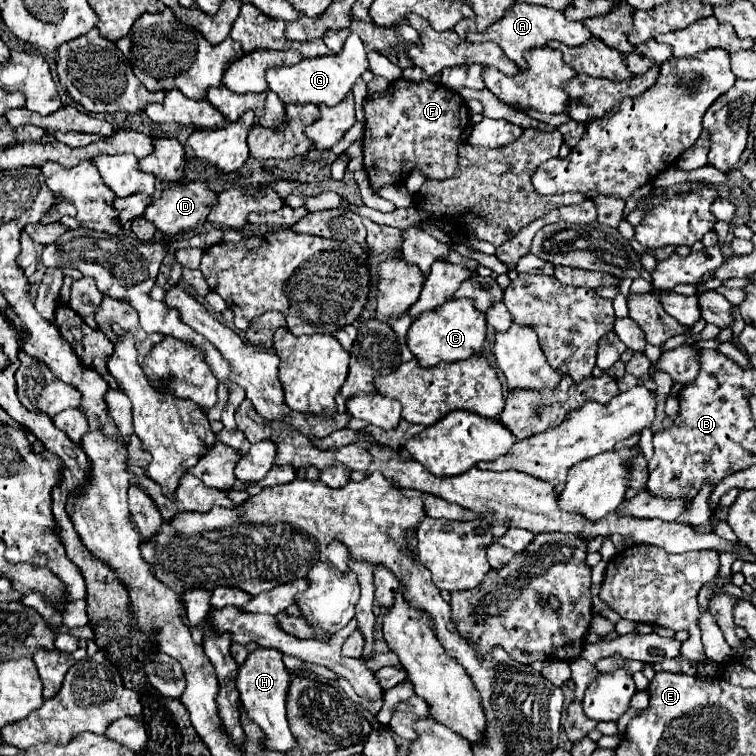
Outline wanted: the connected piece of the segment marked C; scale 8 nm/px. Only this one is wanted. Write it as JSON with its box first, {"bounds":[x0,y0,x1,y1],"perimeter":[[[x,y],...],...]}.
{"bounds":[406,299,486,367],"perimeter":[[[450,299],[434,311],[418,315],[408,333],[406,345],[420,367],[434,367],[440,361],[460,361],[480,353],[486,339],[486,319],[470,299]]]}

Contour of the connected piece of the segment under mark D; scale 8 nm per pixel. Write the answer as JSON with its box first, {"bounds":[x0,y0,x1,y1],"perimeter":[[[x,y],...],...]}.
{"bounds":[144,177,216,239],"perimeter":[[[198,177],[198,179],[190,181],[188,185],[172,185],[172,187],[166,187],[162,191],[162,197],[156,199],[144,211],[144,217],[148,221],[152,221],[160,233],[164,233],[168,239],[172,239],[172,237],[190,233],[192,229],[202,229],[212,203],[216,203],[216,193],[208,187],[208,183],[204,179]]]}

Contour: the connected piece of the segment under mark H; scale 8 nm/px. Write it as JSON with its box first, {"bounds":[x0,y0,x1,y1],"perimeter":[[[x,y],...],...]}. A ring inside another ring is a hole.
{"bounds":[236,647,296,753],"perimeter":[[[258,647],[248,655],[248,659],[240,665],[238,679],[236,679],[236,689],[240,693],[244,713],[264,731],[266,747],[282,753],[290,751],[296,745],[294,735],[290,733],[290,727],[286,721],[286,707],[284,707],[288,683],[290,683],[290,673],[282,663],[280,651],[264,649],[264,647]]]}

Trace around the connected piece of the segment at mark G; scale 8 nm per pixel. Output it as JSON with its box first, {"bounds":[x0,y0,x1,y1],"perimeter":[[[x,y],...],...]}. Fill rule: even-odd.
{"bounds":[266,35,368,105],"perimeter":[[[348,35],[344,47],[336,55],[324,55],[324,57],[314,57],[314,59],[302,59],[296,65],[282,65],[282,67],[268,67],[266,71],[266,83],[270,91],[274,91],[286,105],[288,103],[326,103],[326,105],[336,105],[344,99],[344,95],[352,89],[356,79],[368,69],[368,59],[366,59],[366,49],[364,43],[360,41],[358,35]]]}

